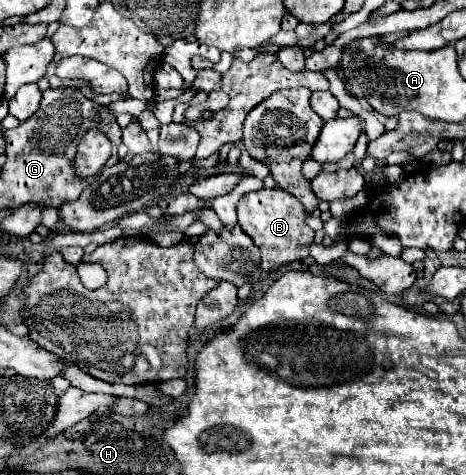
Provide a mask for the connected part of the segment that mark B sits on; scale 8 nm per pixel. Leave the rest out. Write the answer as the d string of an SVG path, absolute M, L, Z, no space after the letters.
M261 188L257 192L247 192L237 204L239 226L253 240L253 244L261 250L261 270L271 272L283 264L293 260L303 260L309 256L309 248L313 244L315 232L305 224L305 208L301 202L281 190L281 188Z

